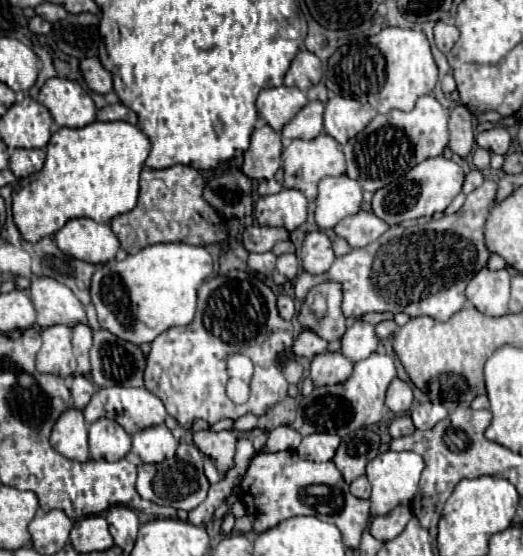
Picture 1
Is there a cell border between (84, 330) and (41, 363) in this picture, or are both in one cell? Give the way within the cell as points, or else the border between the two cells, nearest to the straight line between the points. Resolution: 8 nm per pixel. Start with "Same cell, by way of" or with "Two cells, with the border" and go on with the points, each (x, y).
Two cells, with the border (71, 330), (71, 342), (73, 345), (73, 352), (77, 361), (77, 374)

